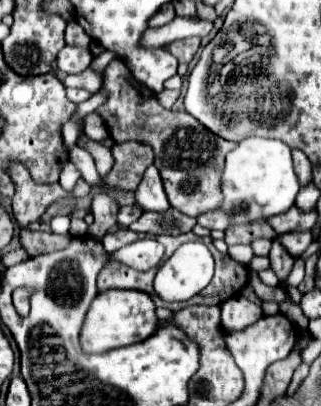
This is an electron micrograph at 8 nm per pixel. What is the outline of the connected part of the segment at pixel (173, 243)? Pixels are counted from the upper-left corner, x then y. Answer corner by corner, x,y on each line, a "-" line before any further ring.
187,232
187,234
179,234
177,236
172,235
159,235
157,238
165,239
165,254
161,262
164,262
169,258
181,244
189,242
189,240
201,240
199,236
195,236
193,232

